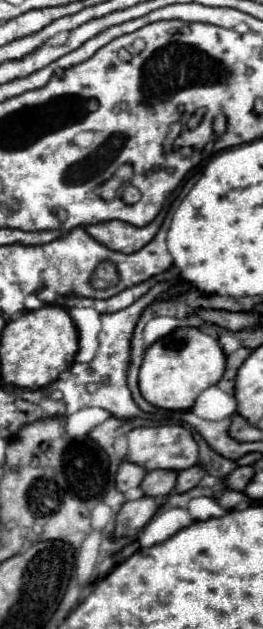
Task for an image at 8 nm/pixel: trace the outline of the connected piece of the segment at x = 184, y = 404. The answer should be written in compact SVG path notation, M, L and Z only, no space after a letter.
M197 327L175 329L163 339L155 341L143 357L139 369L139 391L155 407L169 411L191 409L199 393L215 385L225 371L225 355L217 339L205 335Z

